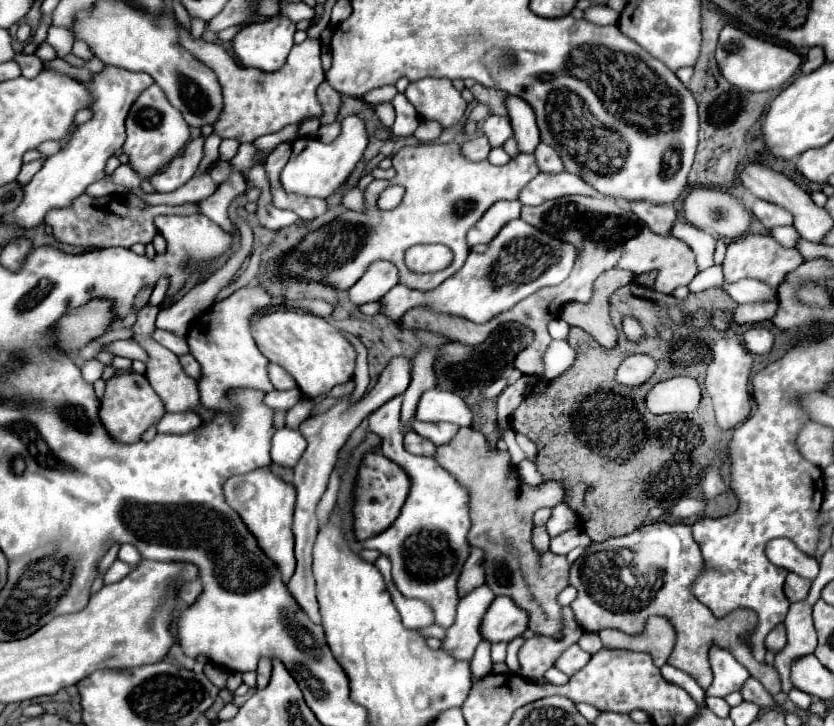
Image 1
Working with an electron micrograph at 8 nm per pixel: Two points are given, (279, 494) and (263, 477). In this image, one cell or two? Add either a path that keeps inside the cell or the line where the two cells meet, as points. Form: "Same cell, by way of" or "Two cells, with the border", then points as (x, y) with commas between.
Same cell, by way of (267, 493)

